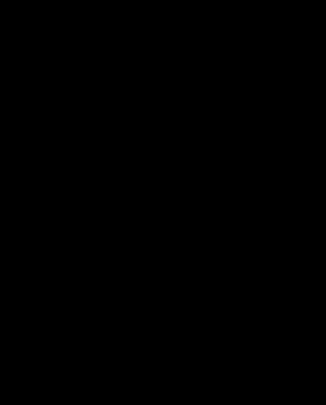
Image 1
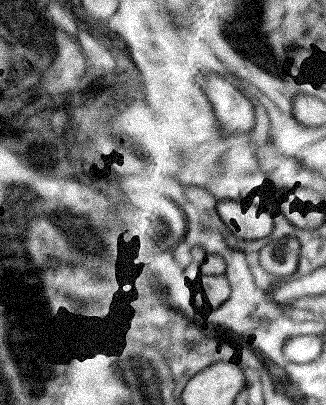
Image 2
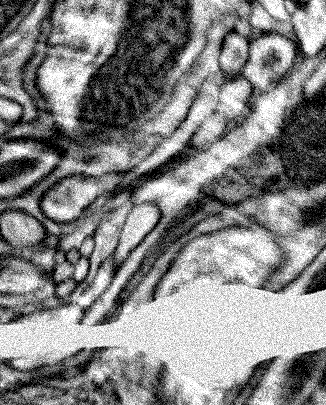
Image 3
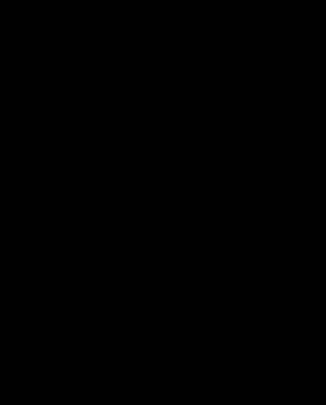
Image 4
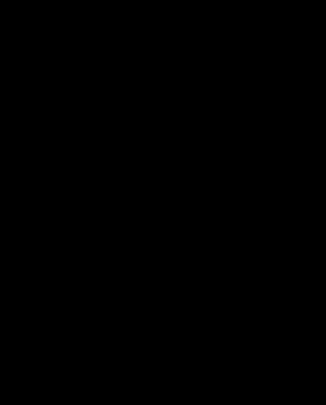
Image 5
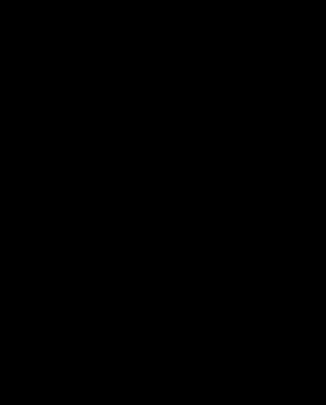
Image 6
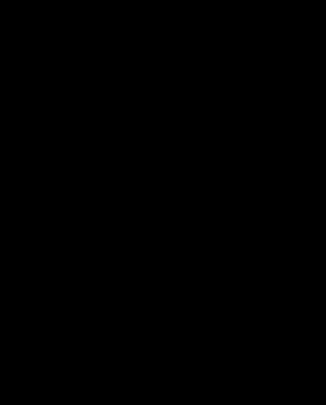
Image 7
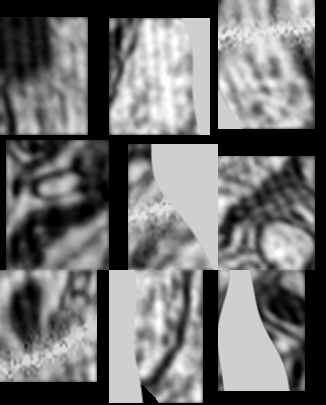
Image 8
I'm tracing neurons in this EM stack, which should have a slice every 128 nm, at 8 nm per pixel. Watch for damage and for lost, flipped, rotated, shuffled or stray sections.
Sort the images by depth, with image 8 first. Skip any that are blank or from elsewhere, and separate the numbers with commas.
8, 3, 2

